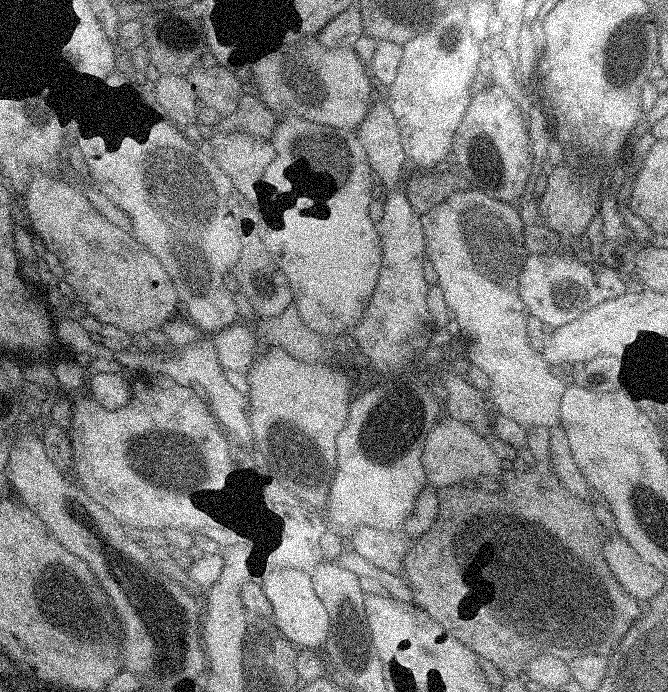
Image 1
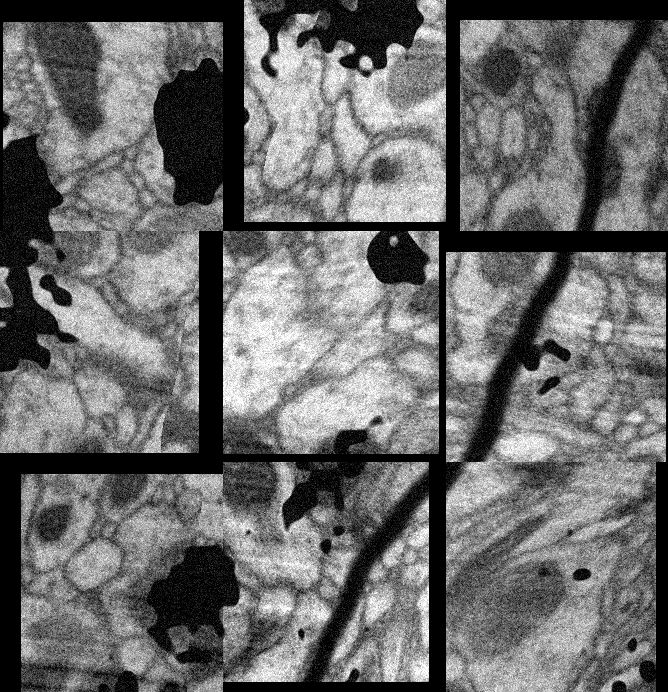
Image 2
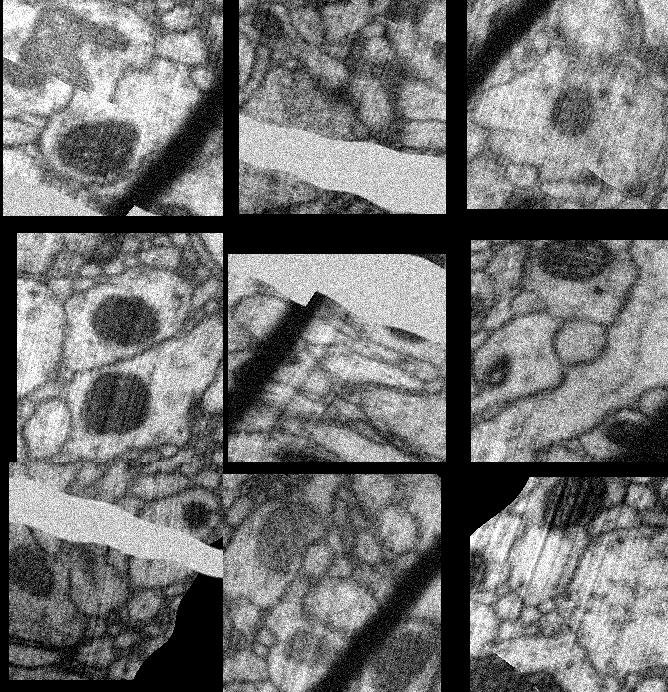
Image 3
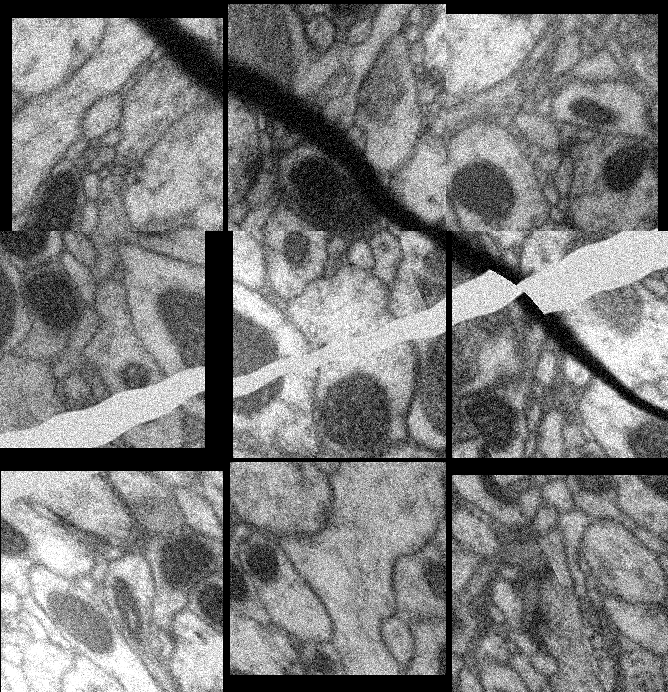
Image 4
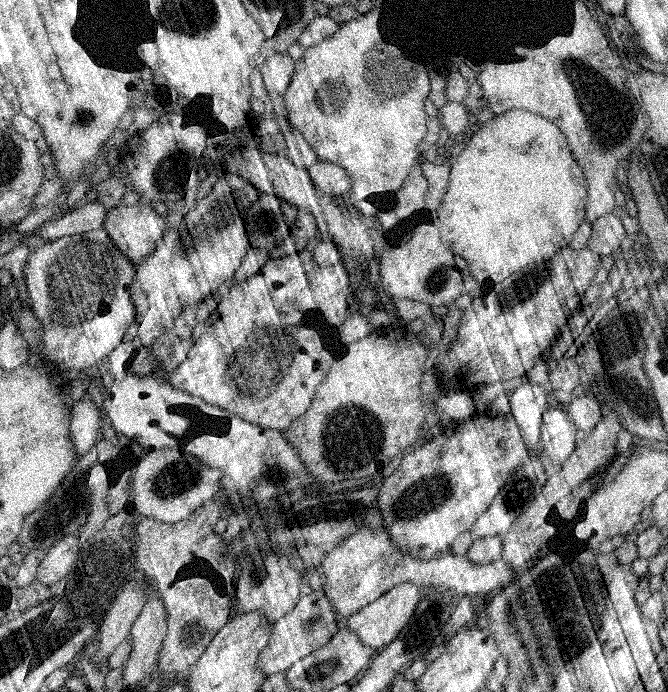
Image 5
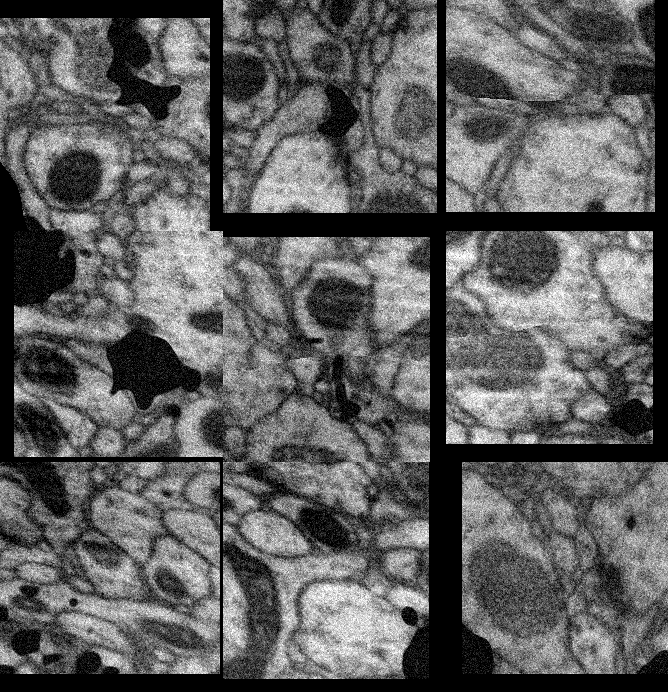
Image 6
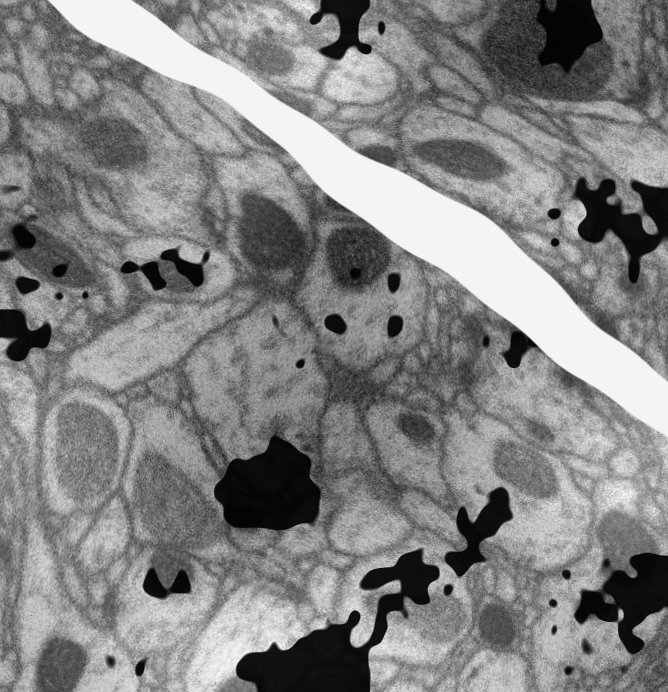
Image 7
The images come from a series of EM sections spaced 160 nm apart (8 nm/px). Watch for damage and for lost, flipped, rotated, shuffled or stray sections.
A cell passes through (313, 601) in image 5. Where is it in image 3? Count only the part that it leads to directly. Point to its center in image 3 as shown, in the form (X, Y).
(572, 342)

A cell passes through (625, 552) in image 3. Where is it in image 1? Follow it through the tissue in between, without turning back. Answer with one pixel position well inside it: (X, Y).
(556, 289)

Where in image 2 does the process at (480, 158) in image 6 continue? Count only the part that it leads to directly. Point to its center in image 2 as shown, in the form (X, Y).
(424, 289)

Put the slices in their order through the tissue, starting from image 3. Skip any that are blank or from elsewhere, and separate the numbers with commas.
3, 4, 6, 5, 7, 2, 1

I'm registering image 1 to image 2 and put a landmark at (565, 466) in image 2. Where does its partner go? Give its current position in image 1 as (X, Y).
(64, 435)

